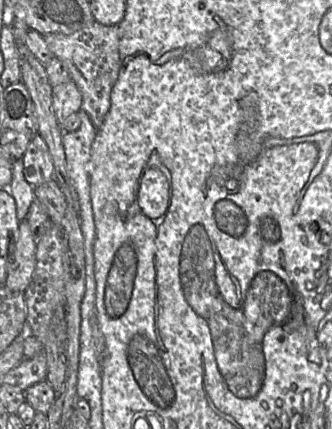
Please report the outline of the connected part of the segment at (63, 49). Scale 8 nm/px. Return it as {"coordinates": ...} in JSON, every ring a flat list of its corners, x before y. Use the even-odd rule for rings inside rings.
{"coordinates":[[94,21,73,34,51,33,43,35,49,50,67,68,71,79,82,95,81,109,89,115,96,130,105,119,111,105,111,90,120,70,119,29]]}

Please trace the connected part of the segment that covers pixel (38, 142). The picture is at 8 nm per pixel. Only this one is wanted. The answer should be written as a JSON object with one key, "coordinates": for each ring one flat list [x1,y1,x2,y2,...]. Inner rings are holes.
{"coordinates":[[40,134,28,144,23,155,24,177,33,187,54,179,54,164,48,146]]}

